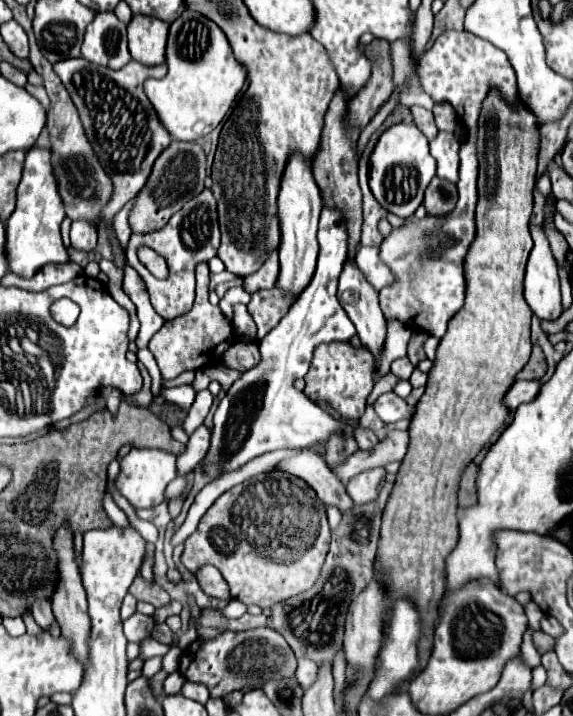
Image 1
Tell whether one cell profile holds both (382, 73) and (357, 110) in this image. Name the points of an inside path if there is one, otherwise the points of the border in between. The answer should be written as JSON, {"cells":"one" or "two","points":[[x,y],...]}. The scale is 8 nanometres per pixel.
{"cells":"one","points":[[370,93]]}

